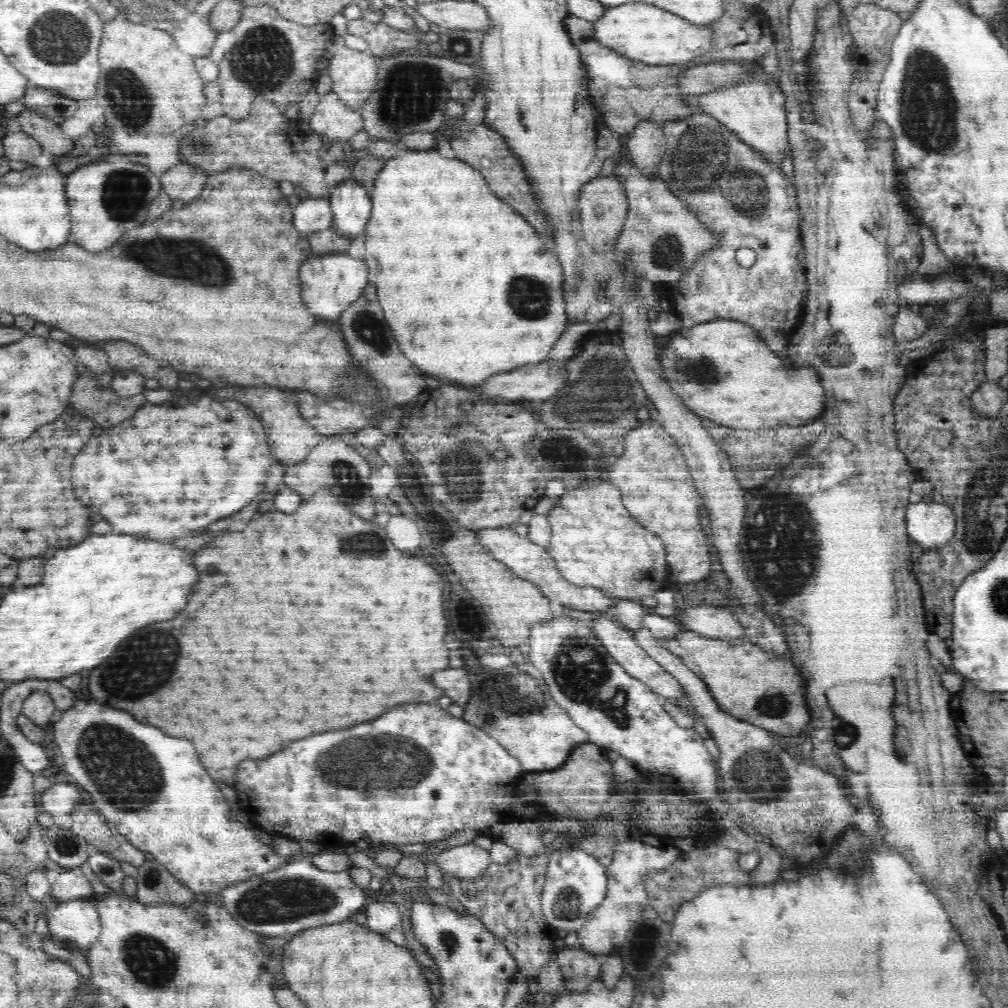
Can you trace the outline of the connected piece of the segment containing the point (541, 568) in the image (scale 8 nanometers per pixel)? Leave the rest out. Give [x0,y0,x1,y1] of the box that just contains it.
[479,527,617,612]

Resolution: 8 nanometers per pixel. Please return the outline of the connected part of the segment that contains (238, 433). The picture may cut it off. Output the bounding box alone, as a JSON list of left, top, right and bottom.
[72,398,274,540]

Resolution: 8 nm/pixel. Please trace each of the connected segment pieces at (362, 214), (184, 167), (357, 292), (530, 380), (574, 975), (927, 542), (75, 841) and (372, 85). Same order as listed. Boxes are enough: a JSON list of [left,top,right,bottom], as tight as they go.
[[330,180,373,240],[159,162,208,205],[299,252,369,321],[467,361,568,402],[556,948,601,993],[906,501,957,549],[43,824,90,869],[326,36,377,109]]

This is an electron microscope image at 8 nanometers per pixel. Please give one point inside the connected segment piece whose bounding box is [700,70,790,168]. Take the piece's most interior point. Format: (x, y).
(746, 108)

